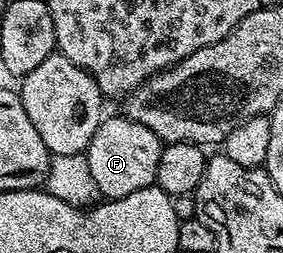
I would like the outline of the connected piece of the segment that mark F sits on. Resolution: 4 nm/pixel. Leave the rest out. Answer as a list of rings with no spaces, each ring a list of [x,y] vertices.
[[[109,116],[100,121],[85,155],[100,195],[106,199],[115,199],[155,184],[162,149],[162,141],[148,127],[124,116]]]

